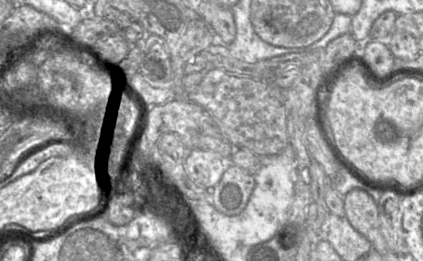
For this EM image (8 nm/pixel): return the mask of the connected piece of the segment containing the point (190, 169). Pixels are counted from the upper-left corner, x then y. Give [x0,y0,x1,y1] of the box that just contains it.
[185,149,231,189]

